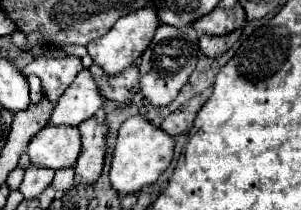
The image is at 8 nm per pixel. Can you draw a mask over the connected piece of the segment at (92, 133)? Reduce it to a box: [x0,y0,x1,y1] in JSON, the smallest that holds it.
[74,117,108,185]

